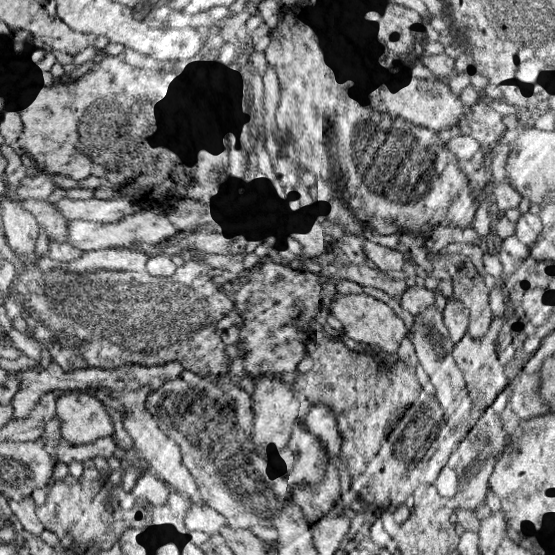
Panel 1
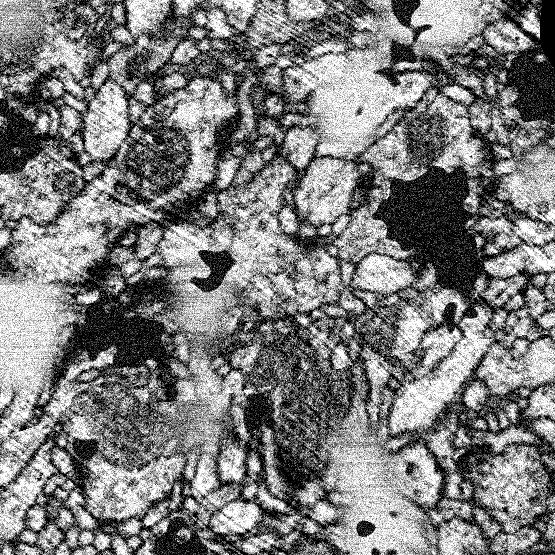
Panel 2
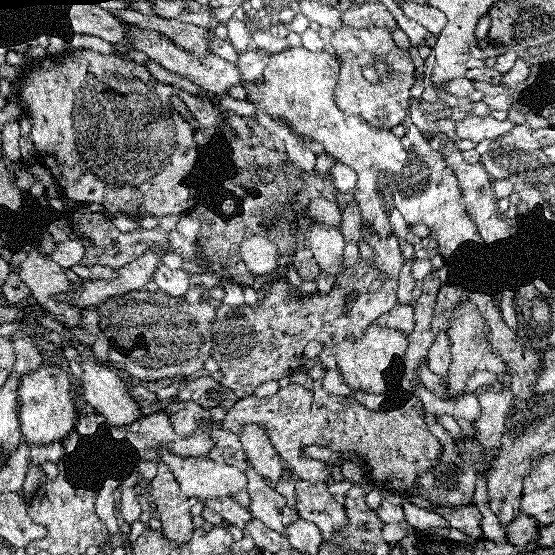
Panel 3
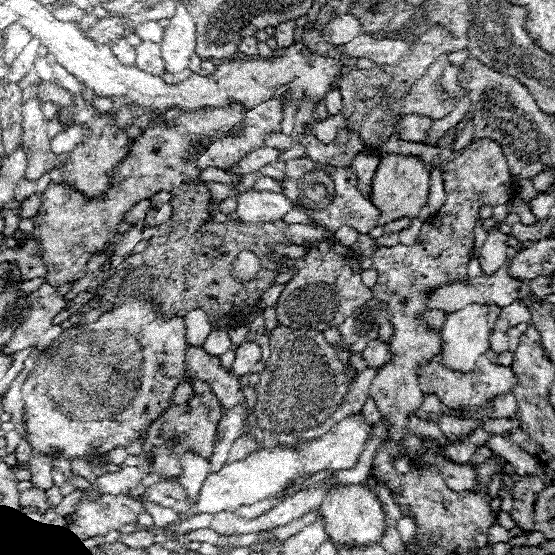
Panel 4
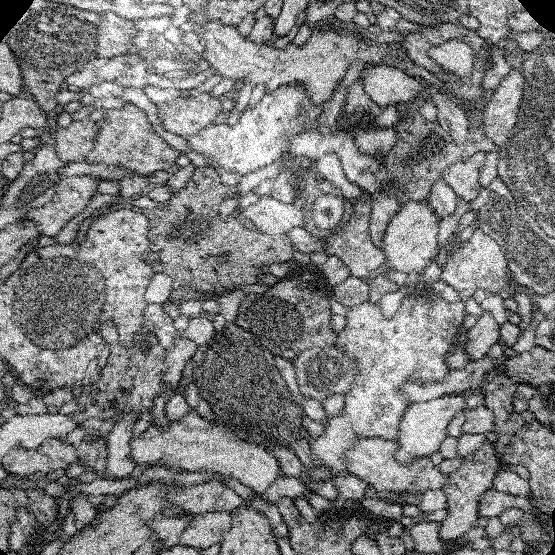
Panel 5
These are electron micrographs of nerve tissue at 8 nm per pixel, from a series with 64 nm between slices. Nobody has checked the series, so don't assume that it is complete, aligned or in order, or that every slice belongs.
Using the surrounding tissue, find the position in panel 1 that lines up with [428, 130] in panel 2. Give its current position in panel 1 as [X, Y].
[421, 436]

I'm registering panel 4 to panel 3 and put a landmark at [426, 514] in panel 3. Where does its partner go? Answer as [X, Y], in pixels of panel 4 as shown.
[547, 167]

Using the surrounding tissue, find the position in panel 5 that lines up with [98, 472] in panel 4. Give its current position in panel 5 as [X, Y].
[40, 409]

